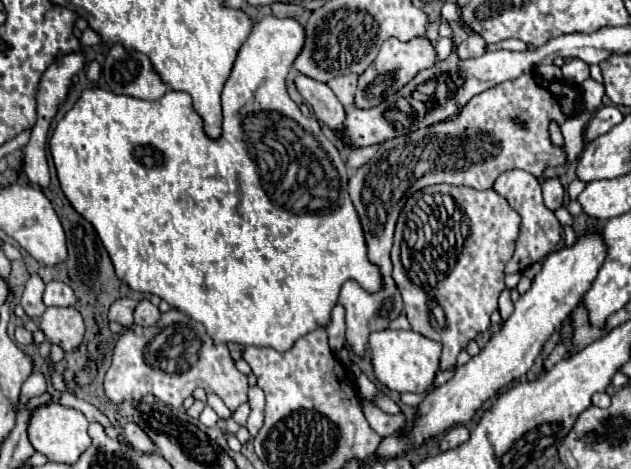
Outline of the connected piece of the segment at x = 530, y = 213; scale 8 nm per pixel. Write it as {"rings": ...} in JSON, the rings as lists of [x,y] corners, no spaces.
{"rings":[[[505,171],[497,177],[493,189],[505,197],[509,201],[509,205],[521,215],[521,233],[519,233],[519,241],[517,241],[517,249],[511,257],[511,261],[505,265],[505,273],[523,273],[527,267],[531,267],[535,261],[541,261],[547,257],[549,251],[553,251],[557,247],[557,243],[561,241],[561,223],[557,221],[557,217],[553,215],[553,211],[549,211],[543,203],[543,195],[541,195],[541,183],[535,175],[527,173],[527,171]]]}

